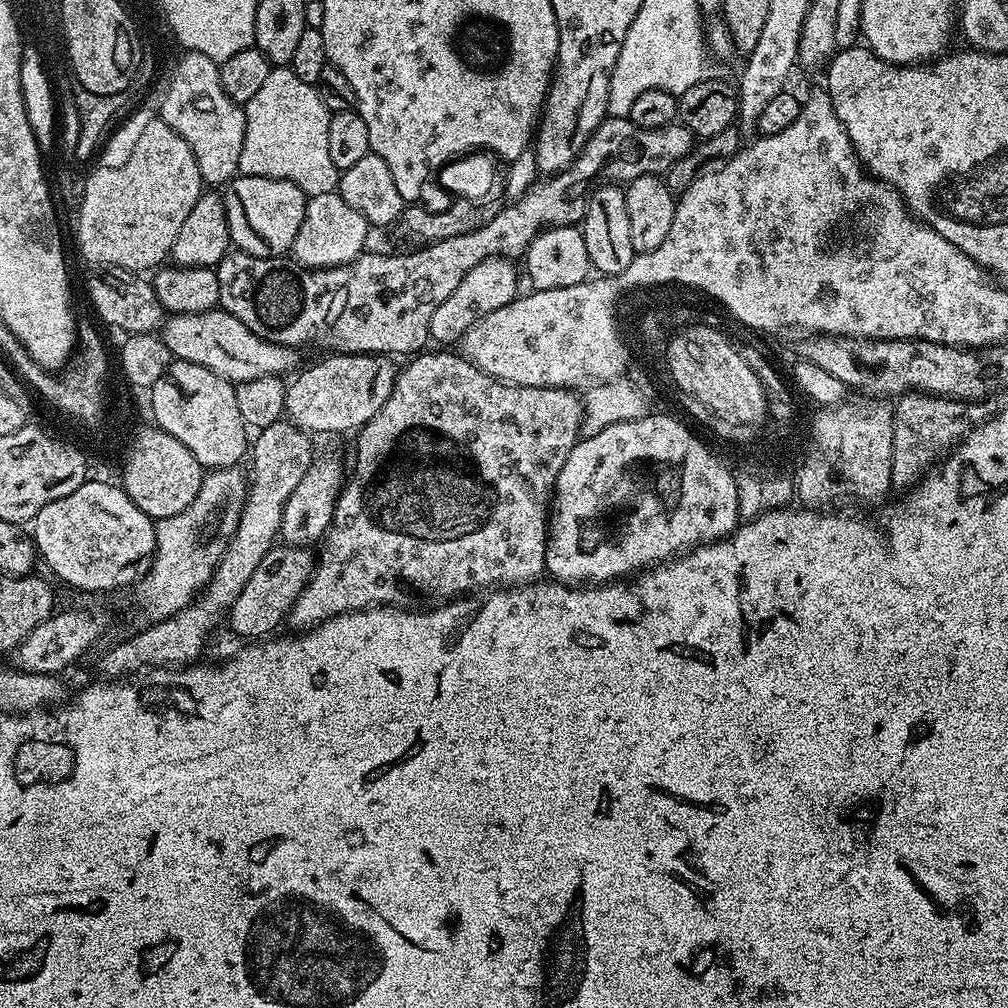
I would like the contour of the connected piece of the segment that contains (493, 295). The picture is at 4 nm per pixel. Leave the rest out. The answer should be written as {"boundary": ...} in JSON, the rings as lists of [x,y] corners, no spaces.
{"boundary":[[[493,258],[474,266],[474,270],[470,270],[451,291],[450,298],[438,310],[434,310],[430,318],[429,337],[433,341],[437,340],[440,346],[459,345],[479,325],[480,320],[486,318],[486,314],[494,314],[494,310],[502,310],[502,306],[516,299],[516,268],[512,264],[515,263],[508,258]]]}

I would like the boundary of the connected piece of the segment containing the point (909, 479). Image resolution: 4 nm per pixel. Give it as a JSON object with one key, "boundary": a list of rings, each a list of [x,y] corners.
{"boundary":[[[905,392],[895,401],[892,414],[894,434],[891,487],[897,490],[915,485],[937,463],[936,455],[940,451],[943,453],[951,449],[968,434],[968,416],[972,422],[983,422],[993,415],[994,408],[990,405],[988,400],[967,404],[962,400],[949,400],[947,396],[934,396],[931,392]]]}

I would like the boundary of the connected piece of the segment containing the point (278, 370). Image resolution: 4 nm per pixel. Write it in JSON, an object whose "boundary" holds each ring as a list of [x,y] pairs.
{"boundary":[[[219,306],[208,312],[177,312],[169,315],[162,324],[162,339],[175,359],[206,366],[206,370],[231,380],[236,386],[263,376],[283,377],[284,372],[295,366],[298,356],[295,348],[258,338],[258,334],[242,326],[234,314],[225,312]]]}

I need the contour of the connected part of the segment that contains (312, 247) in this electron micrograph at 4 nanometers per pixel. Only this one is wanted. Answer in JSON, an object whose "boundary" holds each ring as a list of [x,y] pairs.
{"boundary":[[[339,191],[308,196],[306,214],[294,245],[294,259],[305,268],[337,268],[349,264],[365,251],[370,225],[340,196]]]}

